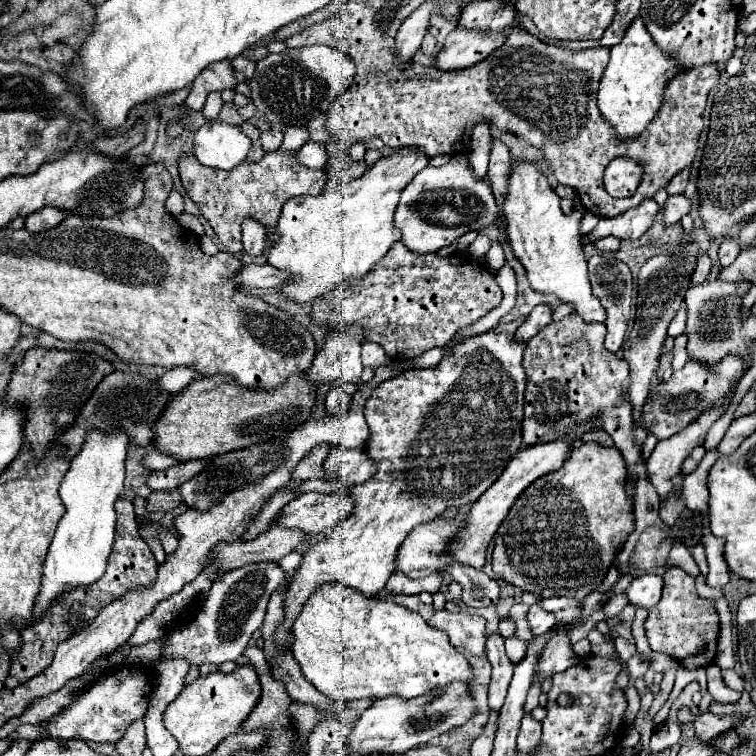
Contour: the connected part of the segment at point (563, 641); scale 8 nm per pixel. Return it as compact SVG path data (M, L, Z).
M557 631L557 635L553 635L553 639L549 643L545 643L545 651L539 661L539 669L541 669L543 679L553 675L553 671L569 669L573 663L577 663L577 659L579 657L573 651L573 645L569 641L569 633Z

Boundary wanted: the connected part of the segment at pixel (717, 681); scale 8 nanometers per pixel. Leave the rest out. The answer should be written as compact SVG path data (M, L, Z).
M717 665L707 669L707 689L713 695L713 699L721 701L721 703L733 703L733 701L739 701L739 697L741 697L741 693L737 693L733 689L729 689L727 685L723 685Z

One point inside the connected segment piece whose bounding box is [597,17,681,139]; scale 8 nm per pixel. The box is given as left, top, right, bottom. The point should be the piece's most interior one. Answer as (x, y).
(631, 91)

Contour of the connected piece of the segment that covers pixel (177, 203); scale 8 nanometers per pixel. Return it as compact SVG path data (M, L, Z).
M173 189L171 195L169 195L169 199L167 199L167 203L165 203L165 207L167 207L169 215L177 217L179 213L183 213L183 197Z

